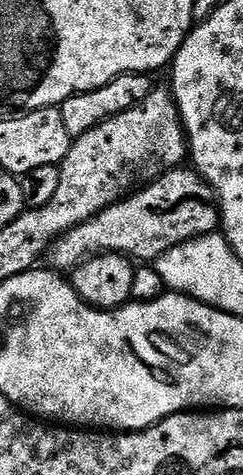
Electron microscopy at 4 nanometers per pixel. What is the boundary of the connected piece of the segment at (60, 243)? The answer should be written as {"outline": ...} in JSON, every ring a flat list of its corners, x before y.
{"outline":[[174,167,160,174,146,189,138,188,120,198,116,205,109,205,102,213,97,213,87,223,81,223,71,231,63,233,49,248,47,261,54,270,72,271,91,255,99,253,121,253,137,263,155,263,167,251,197,237,208,237,219,229,219,202,216,193,205,182,200,173,189,167]]}

